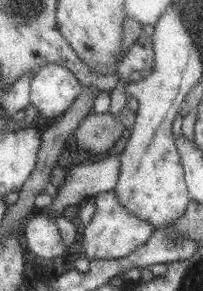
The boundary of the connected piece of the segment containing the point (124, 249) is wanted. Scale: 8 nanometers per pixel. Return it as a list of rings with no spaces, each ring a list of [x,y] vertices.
[[[101,192],[95,197],[96,210],[92,220],[85,226],[82,248],[89,260],[124,258],[154,234],[155,228],[149,223],[130,214],[120,203],[115,192]]]

